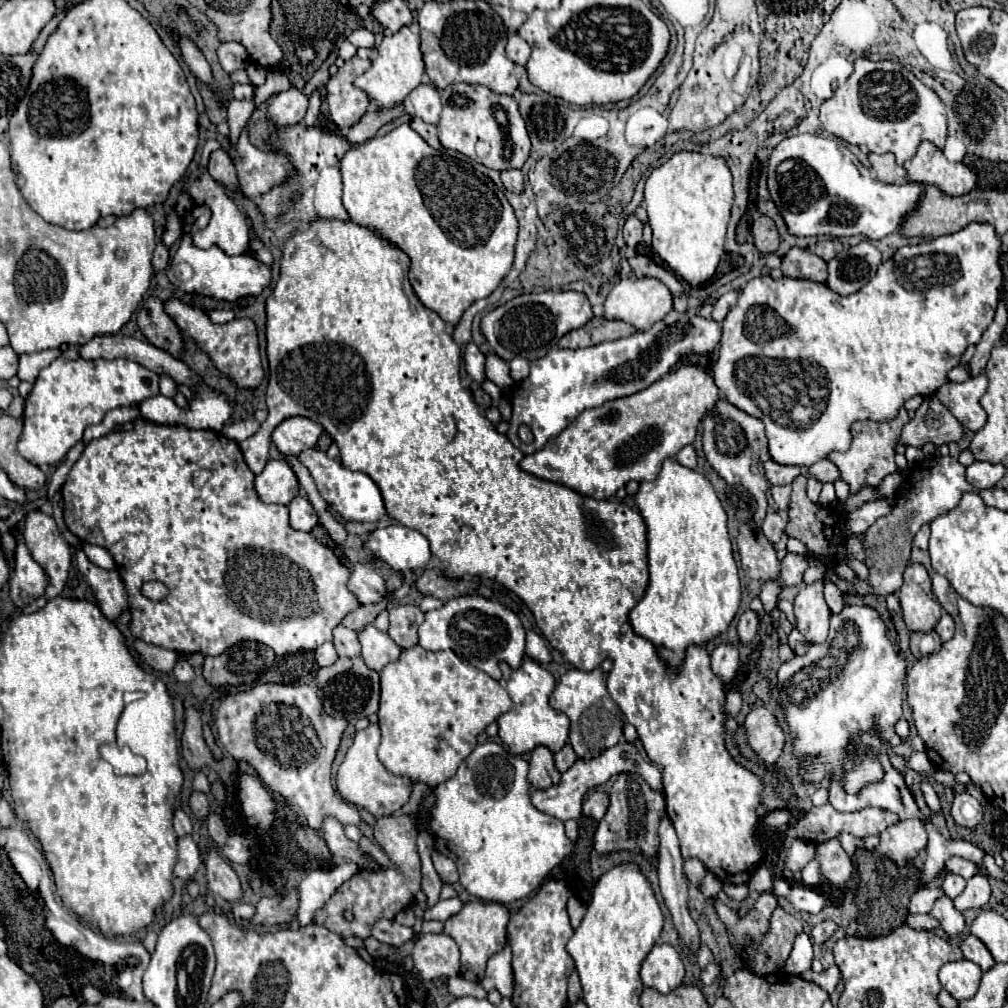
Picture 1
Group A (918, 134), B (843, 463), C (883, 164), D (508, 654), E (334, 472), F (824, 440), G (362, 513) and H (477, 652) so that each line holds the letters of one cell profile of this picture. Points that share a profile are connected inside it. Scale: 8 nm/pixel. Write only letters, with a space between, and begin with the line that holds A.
A
B
C
D H
E G
F

